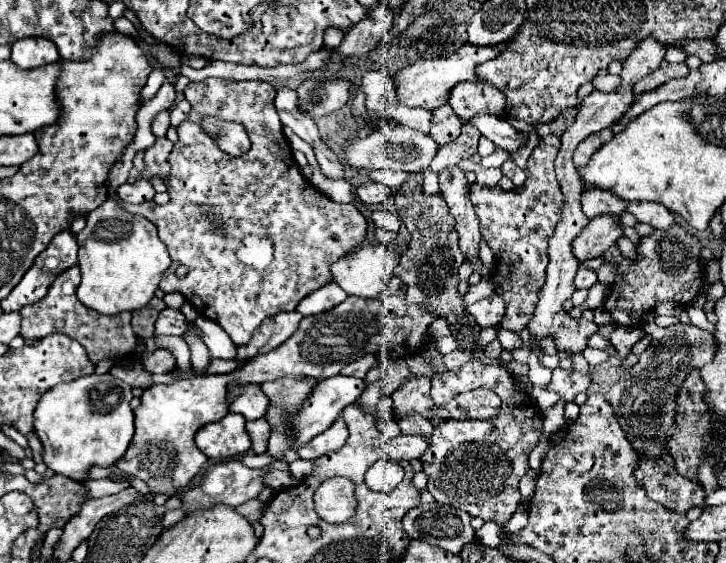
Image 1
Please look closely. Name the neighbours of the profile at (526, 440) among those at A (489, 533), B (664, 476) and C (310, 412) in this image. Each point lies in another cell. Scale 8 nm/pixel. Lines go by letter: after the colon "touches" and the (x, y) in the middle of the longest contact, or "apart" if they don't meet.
A: touches (495, 523)
B: apart
C: apart

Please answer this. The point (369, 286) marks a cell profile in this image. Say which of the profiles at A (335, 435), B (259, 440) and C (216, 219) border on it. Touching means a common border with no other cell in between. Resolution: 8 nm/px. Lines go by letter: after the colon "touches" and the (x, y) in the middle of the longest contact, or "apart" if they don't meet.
A: apart
B: apart
C: touches (343, 257)

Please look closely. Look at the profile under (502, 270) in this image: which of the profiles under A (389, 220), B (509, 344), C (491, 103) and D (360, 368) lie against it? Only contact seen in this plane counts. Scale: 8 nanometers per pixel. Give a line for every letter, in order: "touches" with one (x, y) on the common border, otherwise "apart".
A: apart
B: touches (508, 329)
C: apart
D: apart

